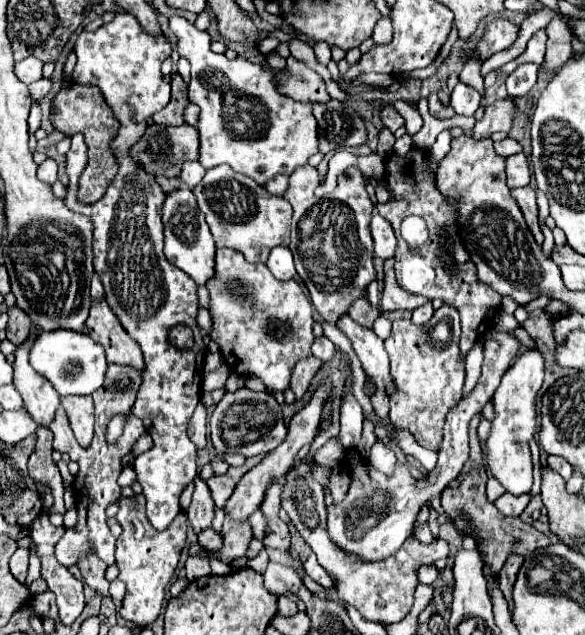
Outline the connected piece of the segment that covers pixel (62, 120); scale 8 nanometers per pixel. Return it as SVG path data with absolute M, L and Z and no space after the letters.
M71 84L69 88L59 90L55 94L55 98L51 100L51 108L55 110L55 114L51 114L51 124L55 130L65 132L65 134L77 134L77 132L85 134L89 160L83 174L79 176L77 198L83 204L97 202L105 194L109 182L117 174L117 160L109 150L109 140L115 136L115 130L119 128L119 124L113 118L113 112L107 108L103 96L99 94L99 88L85 88L79 84Z

